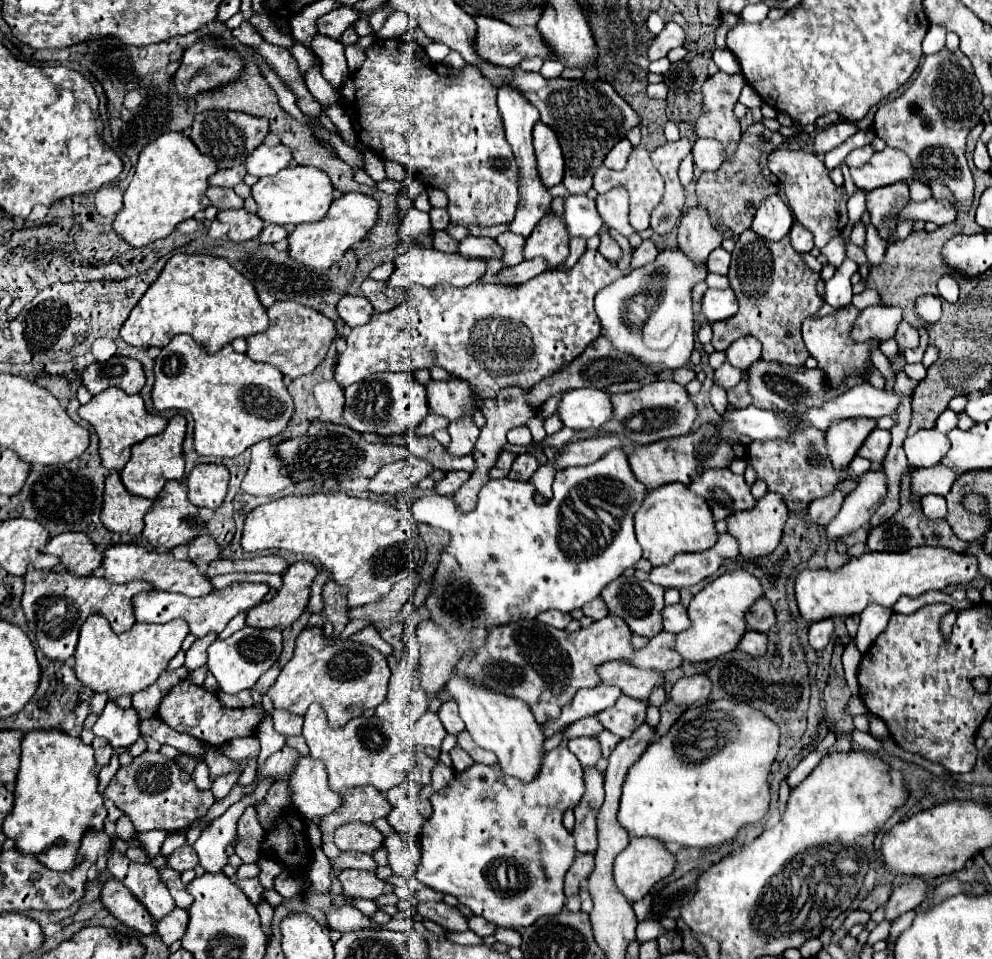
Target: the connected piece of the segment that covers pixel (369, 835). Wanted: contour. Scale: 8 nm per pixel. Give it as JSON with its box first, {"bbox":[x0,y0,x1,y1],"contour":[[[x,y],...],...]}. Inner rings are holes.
{"bbox":[334,822,384,854],"contour":[[[350,822],[350,824],[340,826],[334,832],[334,844],[342,852],[344,850],[356,850],[356,852],[368,852],[368,854],[372,854],[374,850],[380,848],[382,840],[384,840],[384,836],[372,824]]]}

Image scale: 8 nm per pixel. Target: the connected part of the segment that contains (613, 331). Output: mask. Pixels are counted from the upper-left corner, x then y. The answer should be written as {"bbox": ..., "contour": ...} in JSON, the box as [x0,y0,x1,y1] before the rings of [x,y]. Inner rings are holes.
{"bbox":[596,246,706,370],"contour":[[[664,246],[654,262],[632,270],[596,294],[596,314],[604,334],[612,338],[616,348],[648,366],[662,364],[668,370],[688,366],[694,350],[692,288],[706,276],[706,264],[696,264],[684,256],[680,246]]]}

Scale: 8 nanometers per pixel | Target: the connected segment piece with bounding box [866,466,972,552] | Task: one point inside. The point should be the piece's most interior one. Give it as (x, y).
(908, 527)

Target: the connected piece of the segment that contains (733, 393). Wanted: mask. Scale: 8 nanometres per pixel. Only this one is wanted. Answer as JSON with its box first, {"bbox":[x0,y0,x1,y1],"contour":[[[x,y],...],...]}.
{"bbox":[728,380,752,408],"contour":[[[742,380],[742,382],[738,384],[738,388],[730,388],[730,390],[728,390],[728,402],[730,402],[732,406],[736,406],[736,408],[742,408],[742,406],[752,404],[752,402],[750,402],[750,394],[748,394],[748,382],[746,382],[746,380]]]}

